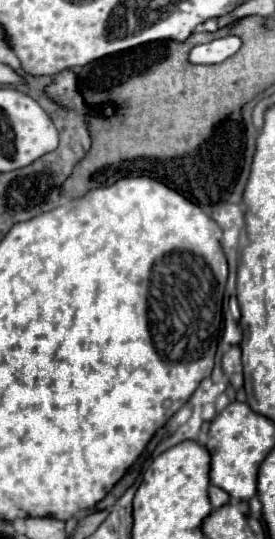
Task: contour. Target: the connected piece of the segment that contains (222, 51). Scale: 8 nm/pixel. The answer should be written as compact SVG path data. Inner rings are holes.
M226 36L212 40L208 44L198 44L190 50L188 60L192 64L218 64L228 58L228 54L238 52L240 48L240 38L238 36Z

